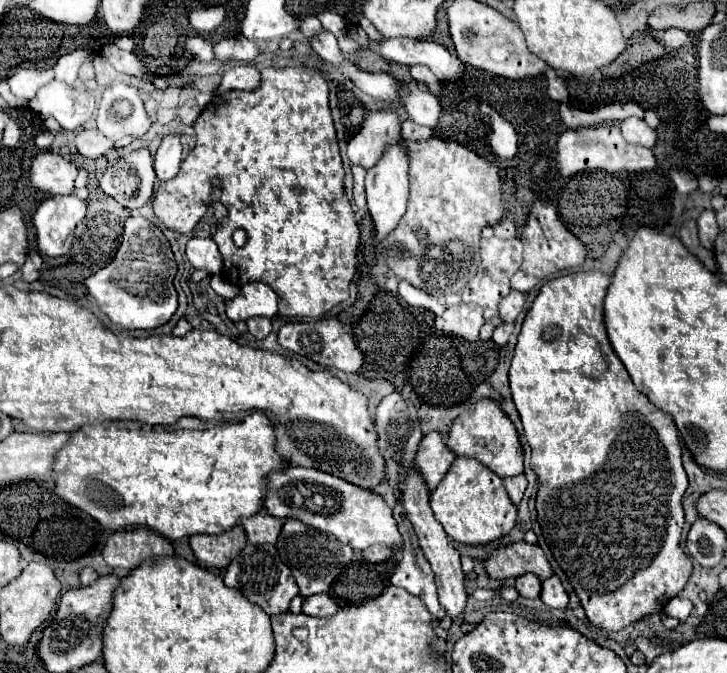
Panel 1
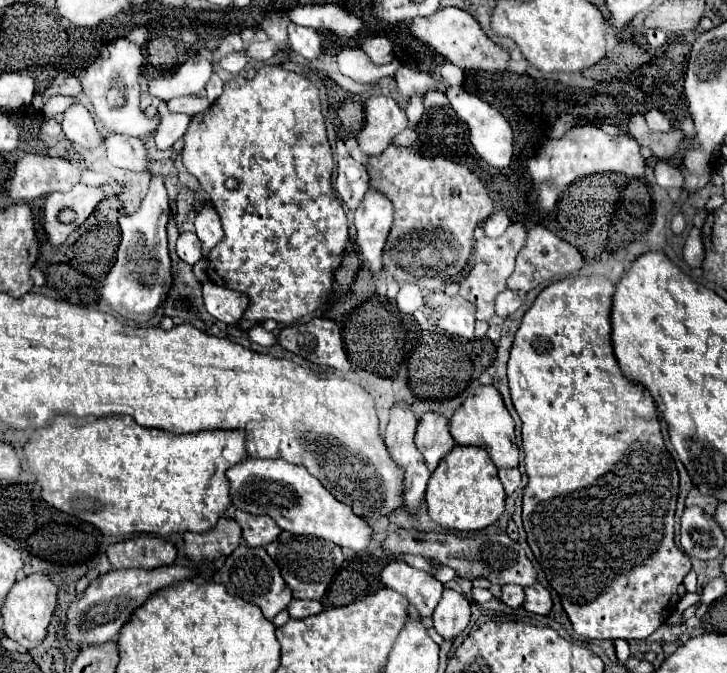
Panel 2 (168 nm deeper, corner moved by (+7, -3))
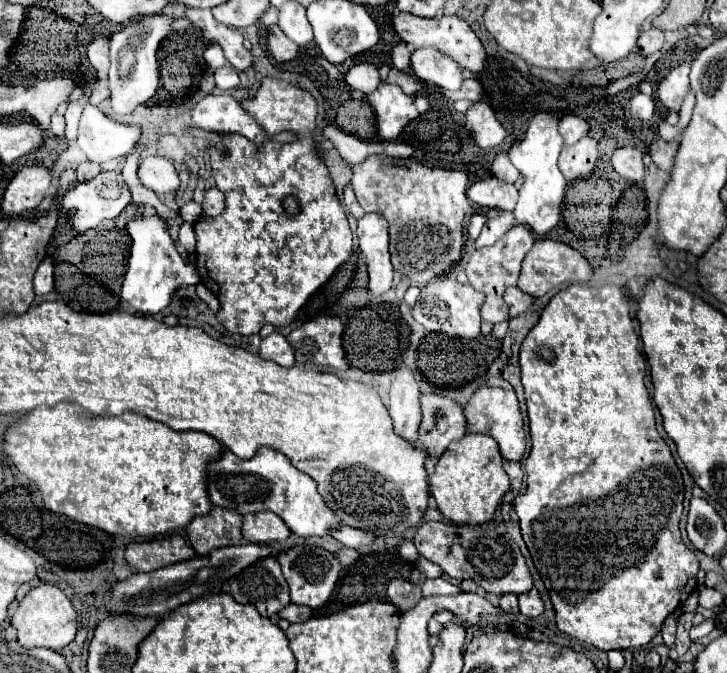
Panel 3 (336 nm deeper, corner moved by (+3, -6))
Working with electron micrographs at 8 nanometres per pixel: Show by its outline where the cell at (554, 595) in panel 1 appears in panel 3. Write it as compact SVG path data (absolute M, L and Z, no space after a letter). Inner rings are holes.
M536 588L520 594L520 614L528 616L528 618L538 618L540 614L544 614L544 602Z

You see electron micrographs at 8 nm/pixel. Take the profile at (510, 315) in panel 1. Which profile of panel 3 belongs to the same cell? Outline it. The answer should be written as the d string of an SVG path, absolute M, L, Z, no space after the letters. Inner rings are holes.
M508 288L506 294L504 294L504 302L508 304L510 308L510 316L520 316L522 312L526 312L532 304L532 296L524 294L522 290L518 288Z

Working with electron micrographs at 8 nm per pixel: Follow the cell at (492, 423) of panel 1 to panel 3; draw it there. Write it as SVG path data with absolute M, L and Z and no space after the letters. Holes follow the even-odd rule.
M482 386L480 390L476 390L476 394L466 404L464 416L466 416L468 432L492 436L498 442L500 454L504 460L510 460L510 462L522 460L524 450L526 450L526 434L524 434L524 422L522 422L520 406L518 406L518 400L516 400L512 386L504 386L504 388Z

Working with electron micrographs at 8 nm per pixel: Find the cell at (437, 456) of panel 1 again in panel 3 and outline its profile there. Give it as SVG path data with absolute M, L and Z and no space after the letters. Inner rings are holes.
M422 394L422 424L420 444L426 448L430 458L440 458L444 450L466 434L466 420L462 408L436 394Z

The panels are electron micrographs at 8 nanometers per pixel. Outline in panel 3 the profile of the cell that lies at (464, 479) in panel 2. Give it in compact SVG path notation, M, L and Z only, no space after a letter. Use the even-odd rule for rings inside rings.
M466 434L452 444L436 462L436 474L430 478L430 492L436 498L442 516L458 526L478 526L490 522L502 496L510 490L510 480L502 468L504 460L492 436Z

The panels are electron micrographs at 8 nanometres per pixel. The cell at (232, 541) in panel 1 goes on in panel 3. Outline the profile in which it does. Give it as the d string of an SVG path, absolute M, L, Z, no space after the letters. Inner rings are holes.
M214 506L208 516L194 518L186 528L188 540L196 554L204 556L212 550L226 546L240 546L242 538L242 514Z

